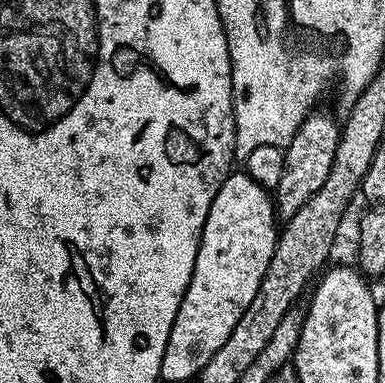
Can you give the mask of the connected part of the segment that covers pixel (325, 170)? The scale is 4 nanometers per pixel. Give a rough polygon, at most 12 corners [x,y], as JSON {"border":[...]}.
{"border":[[314,112],[284,147],[275,191],[288,220],[331,176],[341,126]]}

